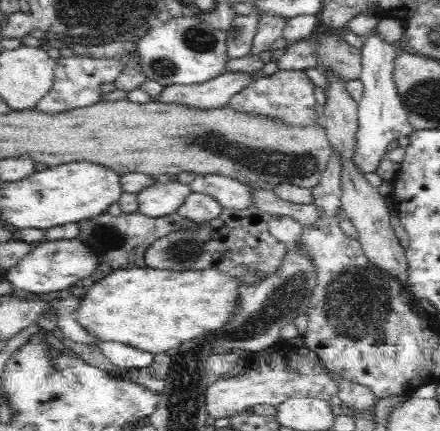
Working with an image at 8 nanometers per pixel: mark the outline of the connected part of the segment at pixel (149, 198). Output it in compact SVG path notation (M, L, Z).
M160 179L137 194L138 212L151 218L172 215L191 193L190 185L183 185L177 180Z

